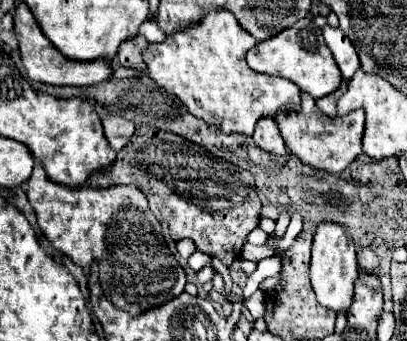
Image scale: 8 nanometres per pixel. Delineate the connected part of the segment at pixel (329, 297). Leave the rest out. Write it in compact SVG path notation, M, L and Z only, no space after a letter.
M323 222L317 226L315 238L313 238L313 256L311 256L311 266L309 266L309 276L313 290L317 294L317 302L333 312L349 312L351 300L353 300L353 284L359 276L359 264L357 264L357 254L355 254L355 244L351 236L347 234L345 226L333 224L333 222Z

